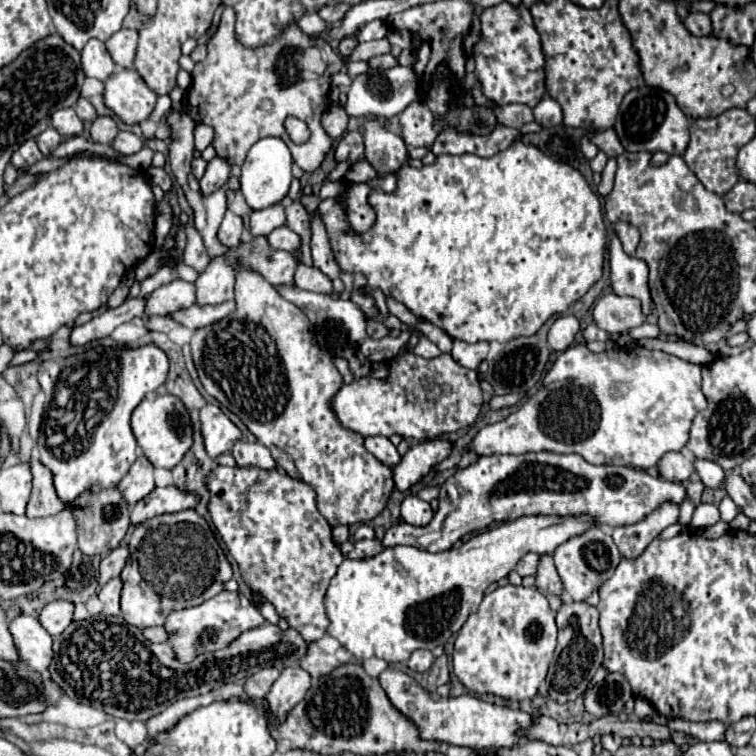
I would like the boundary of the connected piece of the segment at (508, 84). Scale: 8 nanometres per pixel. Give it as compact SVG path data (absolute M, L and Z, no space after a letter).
M503 1L495 7L483 9L481 37L473 45L473 57L473 73L481 83L481 91L487 99L497 101L499 105L525 103L535 107L545 97L545 57L527 5L519 3L515 7Z

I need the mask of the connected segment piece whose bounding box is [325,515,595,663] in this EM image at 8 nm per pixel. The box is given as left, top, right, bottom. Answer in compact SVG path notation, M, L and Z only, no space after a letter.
M519 517L489 531L477 533L461 547L453 547L441 553L425 553L423 549L399 545L383 549L379 555L367 561L343 559L325 593L325 607L329 617L327 633L333 635L357 661L377 655L387 663L405 663L415 649L431 651L437 645L447 643L449 637L455 635L465 623L465 619L477 609L485 589L491 583L509 575L509 571L515 569L517 561L525 553L533 551L541 555L551 555L569 537L581 535L593 525L595 523L591 517Z

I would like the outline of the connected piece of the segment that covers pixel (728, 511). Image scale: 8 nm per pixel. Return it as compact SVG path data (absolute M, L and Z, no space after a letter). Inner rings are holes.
M725 497L725 499L721 501L721 505L719 505L719 513L721 513L721 521L731 523L731 521L737 517L739 507L733 503L733 499L731 499L731 497Z

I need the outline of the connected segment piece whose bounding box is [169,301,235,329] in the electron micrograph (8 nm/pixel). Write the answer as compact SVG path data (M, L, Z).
M227 301L221 305L205 305L205 307L195 303L189 309L179 309L177 313L169 313L169 317L189 329L199 329L199 327L207 327L207 325L227 317L233 311L233 307L235 307L233 301Z

